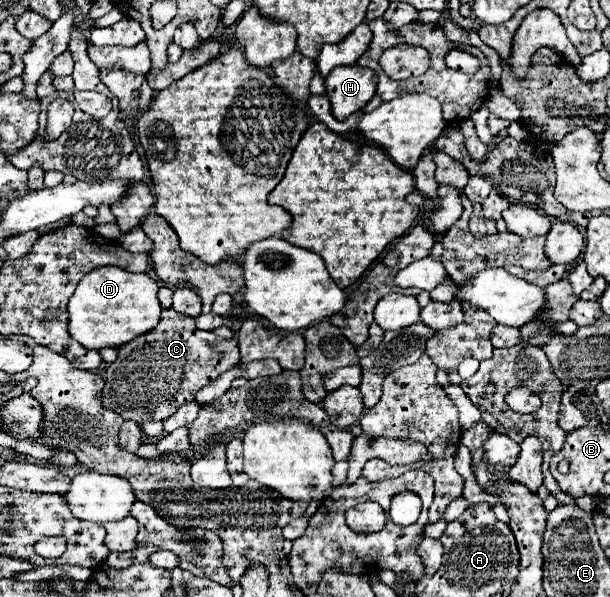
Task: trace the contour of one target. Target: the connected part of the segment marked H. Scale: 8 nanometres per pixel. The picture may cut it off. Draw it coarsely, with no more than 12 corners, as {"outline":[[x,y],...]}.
{"outline":[[339,66],[325,78],[337,120],[375,94],[377,74]]}

